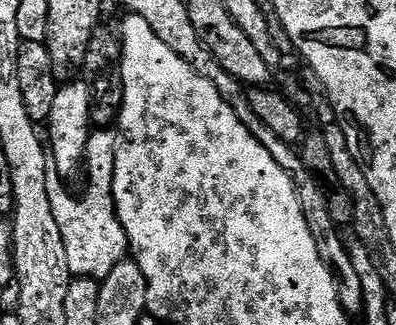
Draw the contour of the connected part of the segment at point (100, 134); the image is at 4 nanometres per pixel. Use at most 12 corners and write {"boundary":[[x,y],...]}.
{"boundary":[[112,130],[89,136],[84,201],[49,184],[70,276],[102,280],[129,238],[113,200]]}

